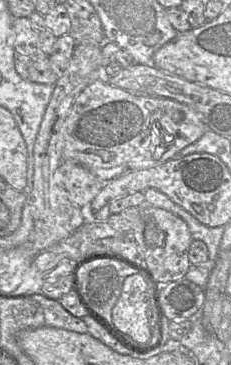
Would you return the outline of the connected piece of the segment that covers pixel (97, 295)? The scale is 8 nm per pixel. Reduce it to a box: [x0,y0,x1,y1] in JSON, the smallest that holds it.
[78,259,138,323]

